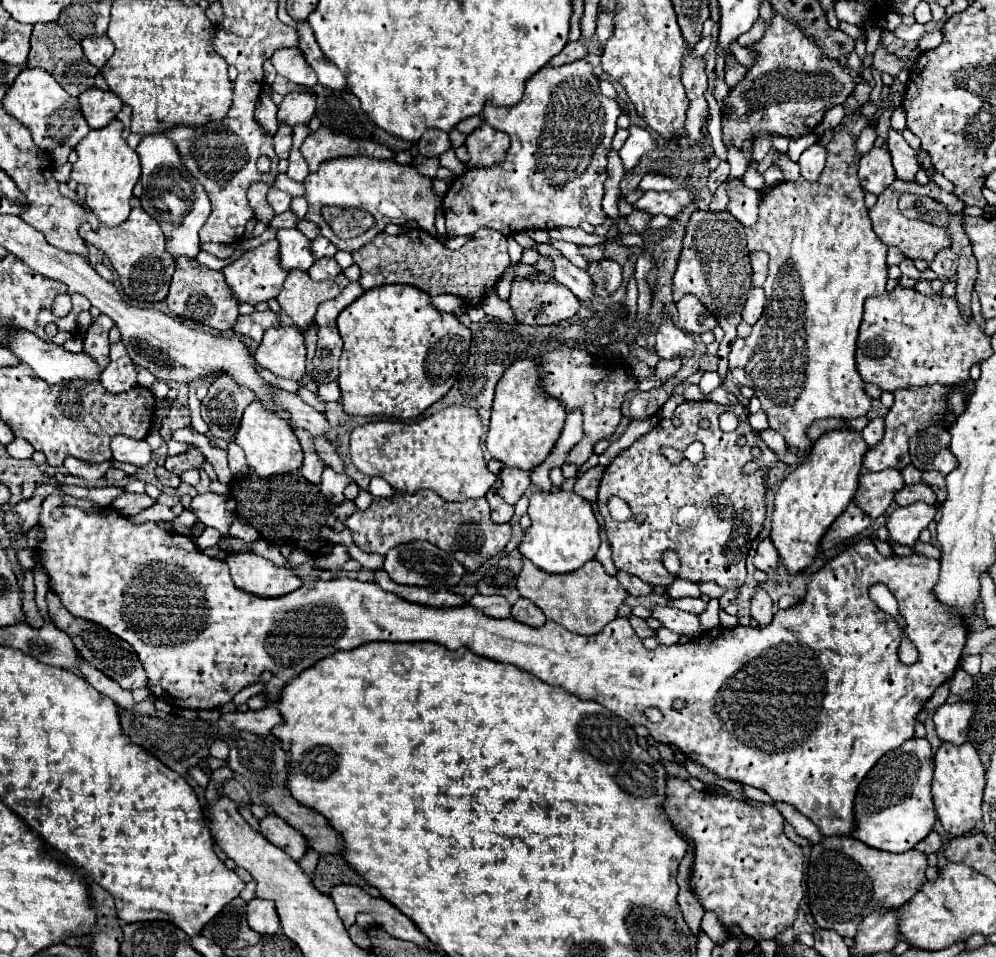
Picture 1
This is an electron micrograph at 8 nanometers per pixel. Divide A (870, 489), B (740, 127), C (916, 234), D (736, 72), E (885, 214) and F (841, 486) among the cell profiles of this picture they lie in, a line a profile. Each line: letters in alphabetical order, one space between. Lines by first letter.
A
B
C E
D
F

